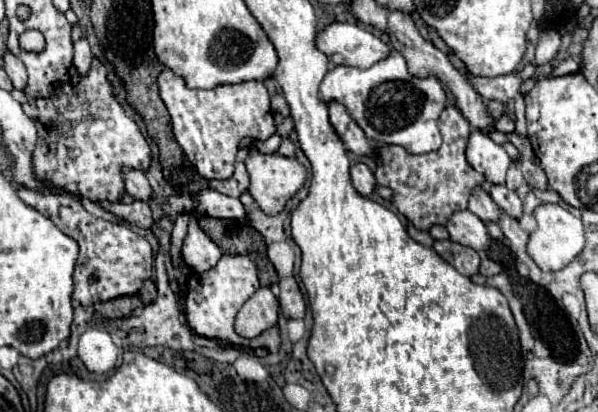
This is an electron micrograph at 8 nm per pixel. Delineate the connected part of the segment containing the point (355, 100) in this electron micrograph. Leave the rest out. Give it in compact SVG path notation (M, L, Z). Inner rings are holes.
M391 51L385 59L369 69L339 65L329 71L321 83L321 99L345 105L351 119L363 129L365 137L377 143L401 145L409 153L431 153L439 149L441 135L437 129L439 113L445 107L443 85L435 77L419 79L407 71L401 53Z

